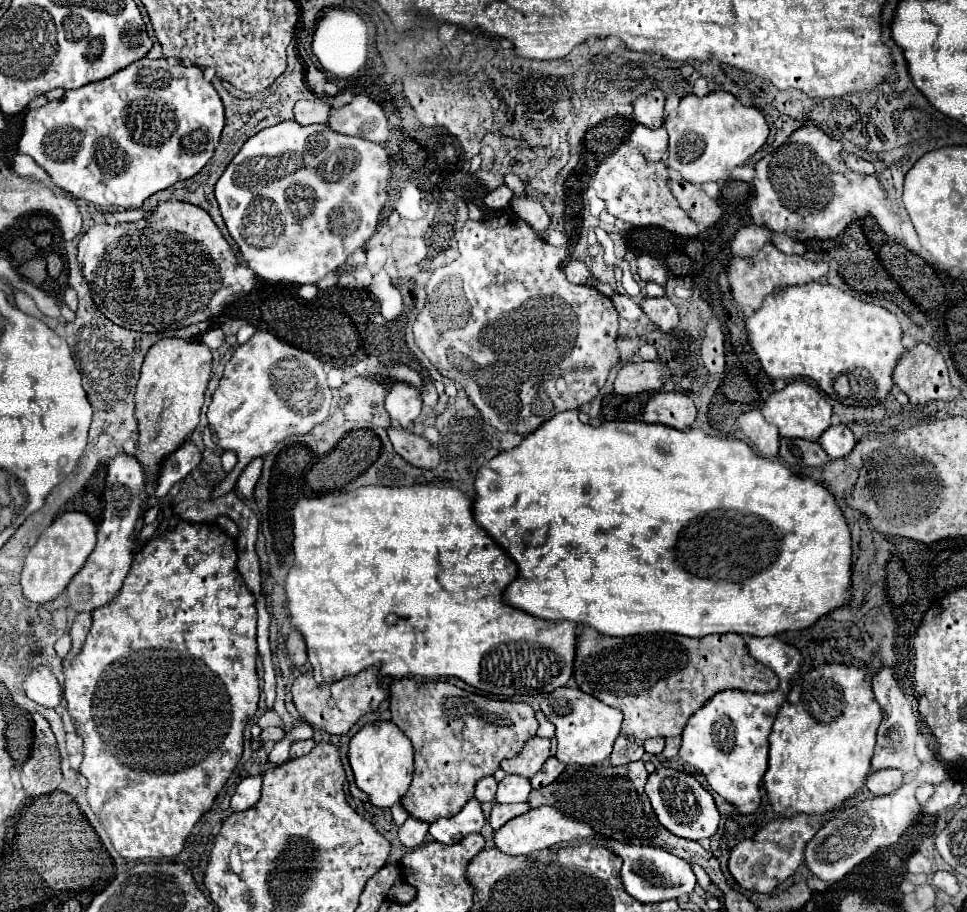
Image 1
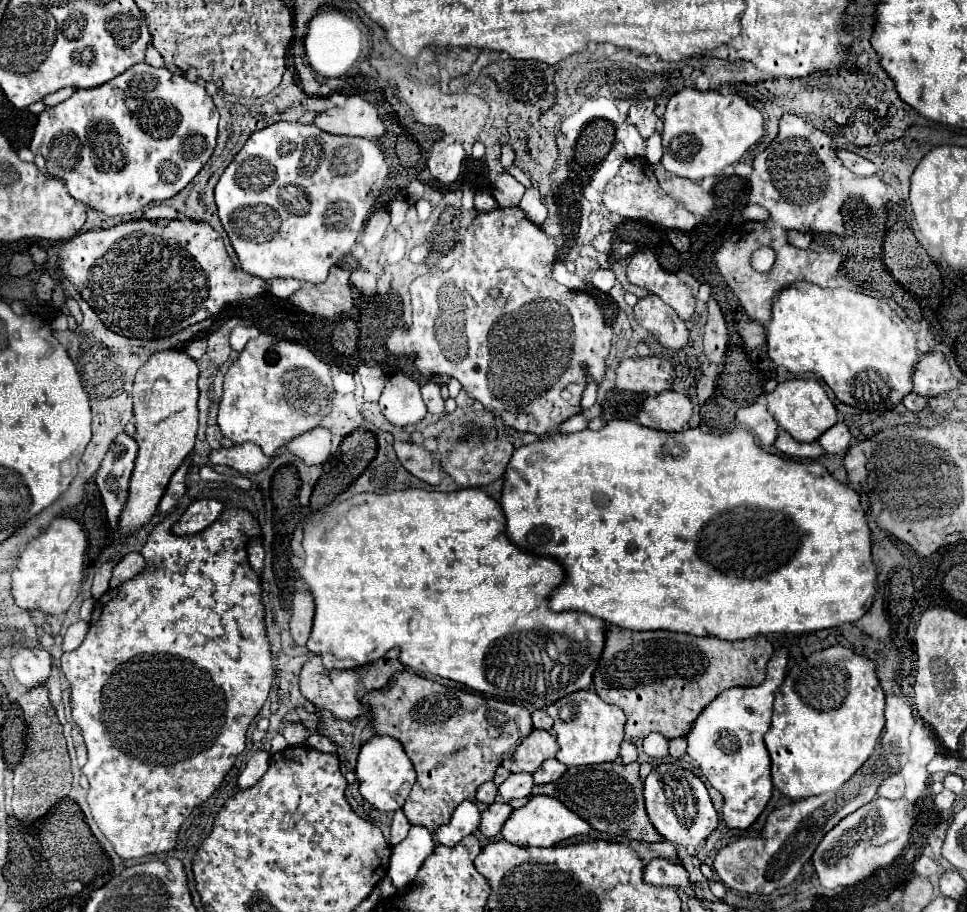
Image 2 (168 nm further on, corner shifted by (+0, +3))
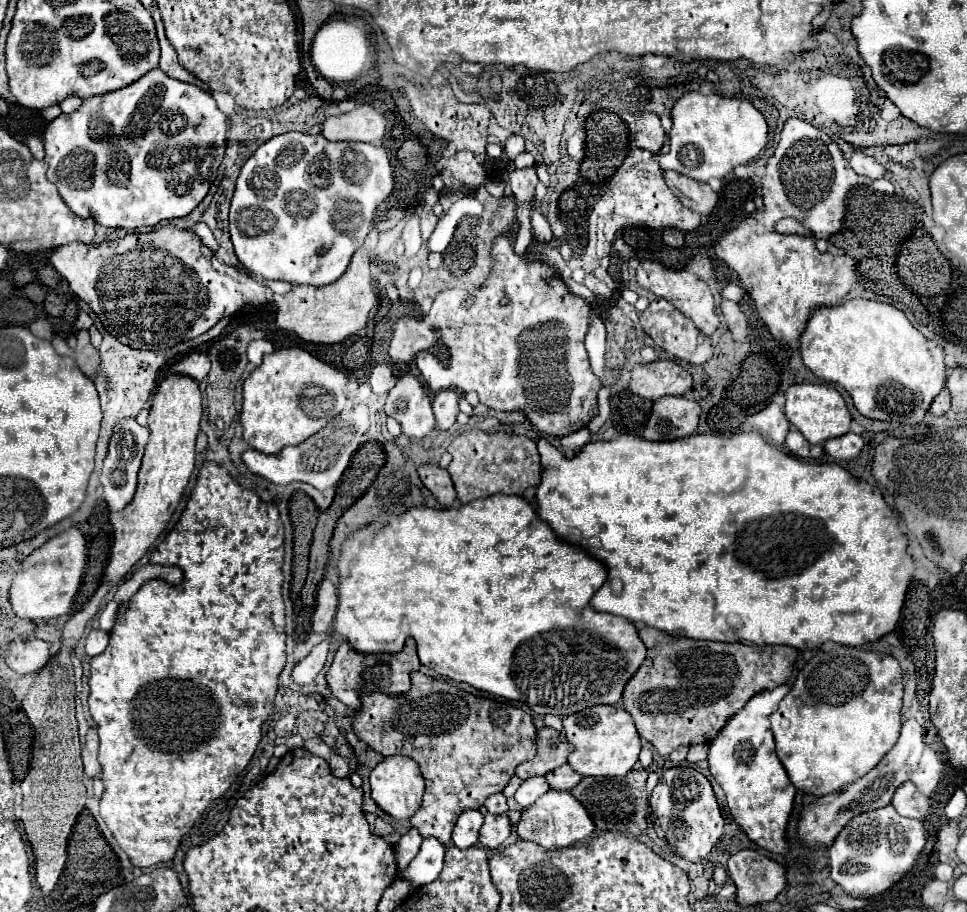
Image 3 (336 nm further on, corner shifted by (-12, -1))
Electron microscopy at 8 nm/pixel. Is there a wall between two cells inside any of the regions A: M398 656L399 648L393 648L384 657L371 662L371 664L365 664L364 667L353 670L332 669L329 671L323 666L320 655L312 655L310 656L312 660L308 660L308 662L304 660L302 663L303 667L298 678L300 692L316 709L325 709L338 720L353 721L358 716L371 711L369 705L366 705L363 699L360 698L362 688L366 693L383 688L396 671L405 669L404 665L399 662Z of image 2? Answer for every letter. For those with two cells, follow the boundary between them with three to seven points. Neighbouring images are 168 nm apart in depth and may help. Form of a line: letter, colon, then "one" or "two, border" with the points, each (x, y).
A: one

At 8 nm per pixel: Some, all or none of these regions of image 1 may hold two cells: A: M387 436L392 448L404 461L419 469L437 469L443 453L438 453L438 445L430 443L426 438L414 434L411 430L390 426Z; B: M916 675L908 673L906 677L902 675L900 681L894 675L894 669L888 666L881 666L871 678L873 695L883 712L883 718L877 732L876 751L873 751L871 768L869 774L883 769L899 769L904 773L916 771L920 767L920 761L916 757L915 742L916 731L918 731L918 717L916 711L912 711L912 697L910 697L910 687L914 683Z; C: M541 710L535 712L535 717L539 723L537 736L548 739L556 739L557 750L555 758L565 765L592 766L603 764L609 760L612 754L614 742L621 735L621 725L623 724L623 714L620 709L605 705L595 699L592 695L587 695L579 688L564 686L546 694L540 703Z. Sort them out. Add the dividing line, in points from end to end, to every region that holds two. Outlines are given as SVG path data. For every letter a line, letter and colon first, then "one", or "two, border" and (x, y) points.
A: one
B: one
C: two, border (541, 709), (541, 712), (553, 725), (555, 736)

